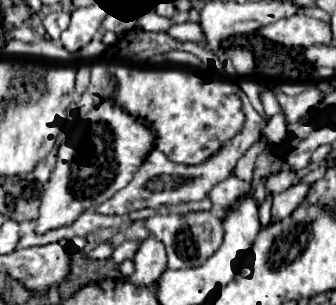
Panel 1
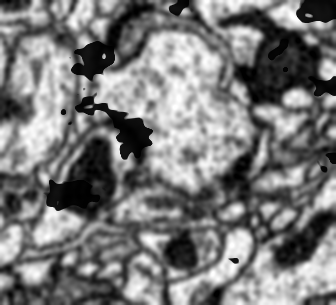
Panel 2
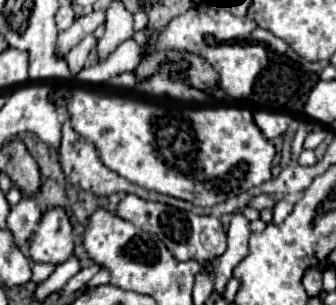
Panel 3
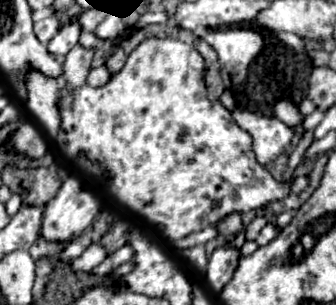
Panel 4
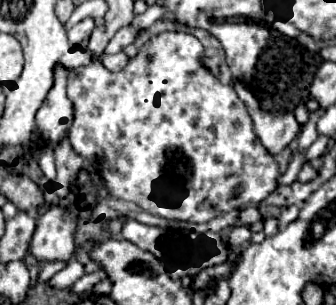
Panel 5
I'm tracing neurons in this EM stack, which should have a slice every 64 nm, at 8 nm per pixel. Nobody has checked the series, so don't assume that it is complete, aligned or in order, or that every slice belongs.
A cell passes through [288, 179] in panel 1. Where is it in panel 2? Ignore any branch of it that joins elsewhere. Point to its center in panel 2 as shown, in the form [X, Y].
[267, 210]

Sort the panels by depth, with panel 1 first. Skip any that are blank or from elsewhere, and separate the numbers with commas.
1, 2, 4, 5, 3

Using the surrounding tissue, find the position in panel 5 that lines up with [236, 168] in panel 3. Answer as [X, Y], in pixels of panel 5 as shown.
[234, 186]

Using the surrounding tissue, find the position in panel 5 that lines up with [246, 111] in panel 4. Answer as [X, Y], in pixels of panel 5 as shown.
[257, 99]

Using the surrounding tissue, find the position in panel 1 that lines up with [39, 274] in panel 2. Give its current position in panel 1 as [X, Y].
[40, 263]

